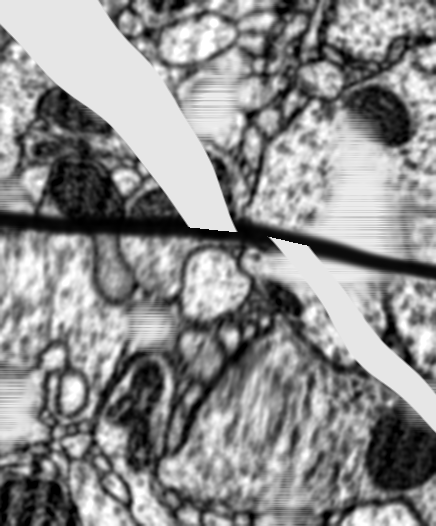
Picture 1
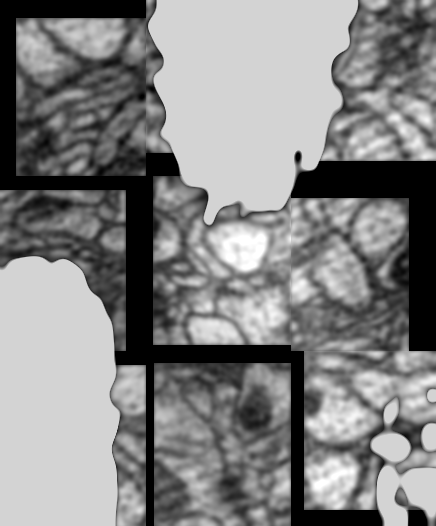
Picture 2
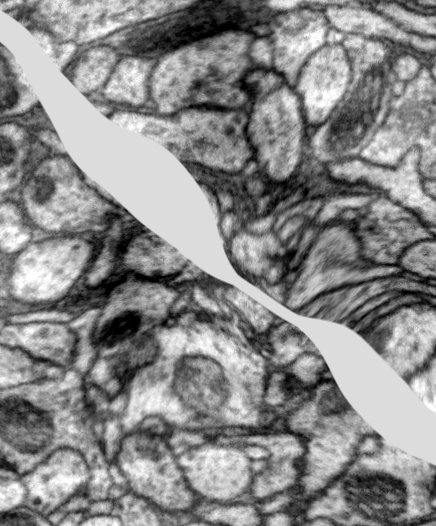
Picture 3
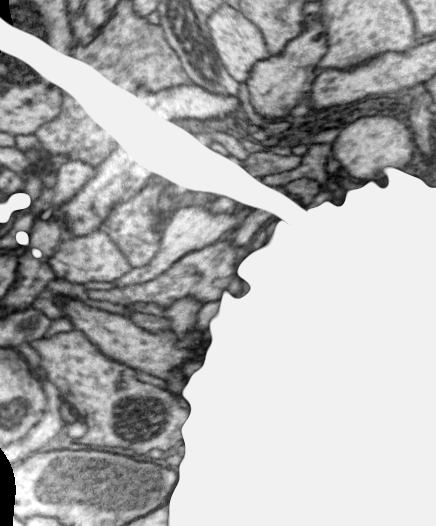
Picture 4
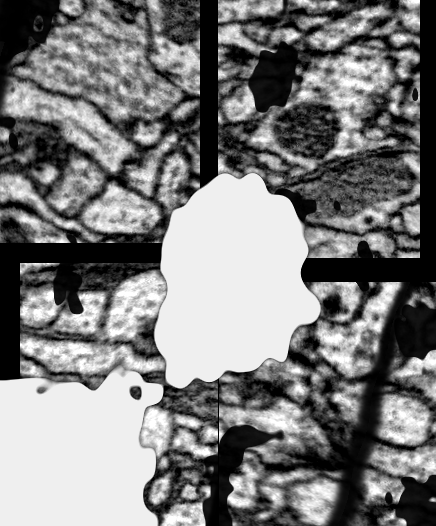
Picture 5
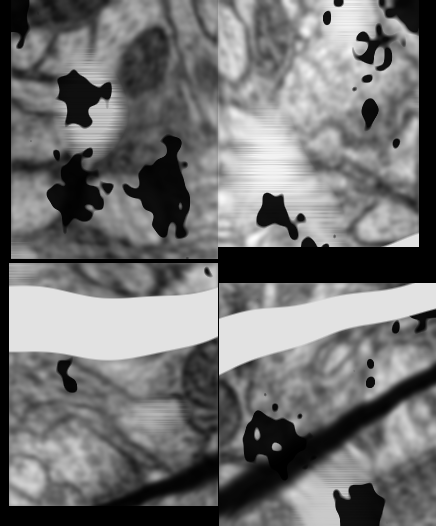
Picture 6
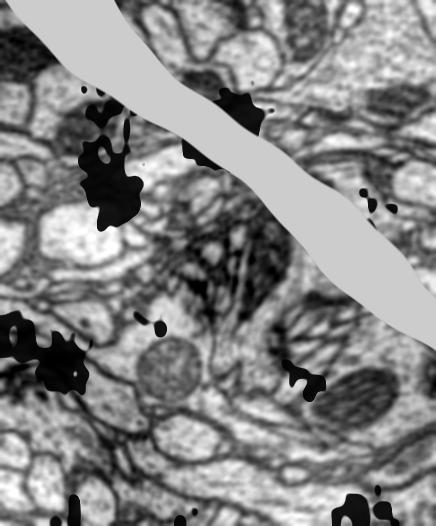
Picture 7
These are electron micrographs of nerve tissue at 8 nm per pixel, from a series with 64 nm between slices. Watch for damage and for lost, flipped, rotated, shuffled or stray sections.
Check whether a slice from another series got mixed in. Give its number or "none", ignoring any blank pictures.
1

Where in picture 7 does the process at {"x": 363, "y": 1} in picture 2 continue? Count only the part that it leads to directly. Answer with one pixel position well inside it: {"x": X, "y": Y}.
{"x": 352, "y": 14}

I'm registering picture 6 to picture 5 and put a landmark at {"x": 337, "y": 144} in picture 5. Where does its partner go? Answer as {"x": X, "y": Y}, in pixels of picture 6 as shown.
{"x": 387, "y": 436}

